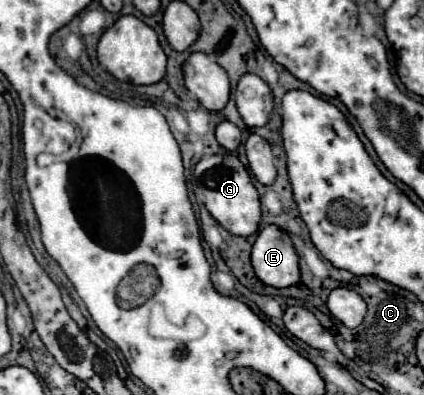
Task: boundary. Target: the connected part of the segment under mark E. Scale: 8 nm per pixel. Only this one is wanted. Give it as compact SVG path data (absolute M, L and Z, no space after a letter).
M264 226L252 246L252 268L272 288L288 288L300 280L298 256L290 236L278 226Z

